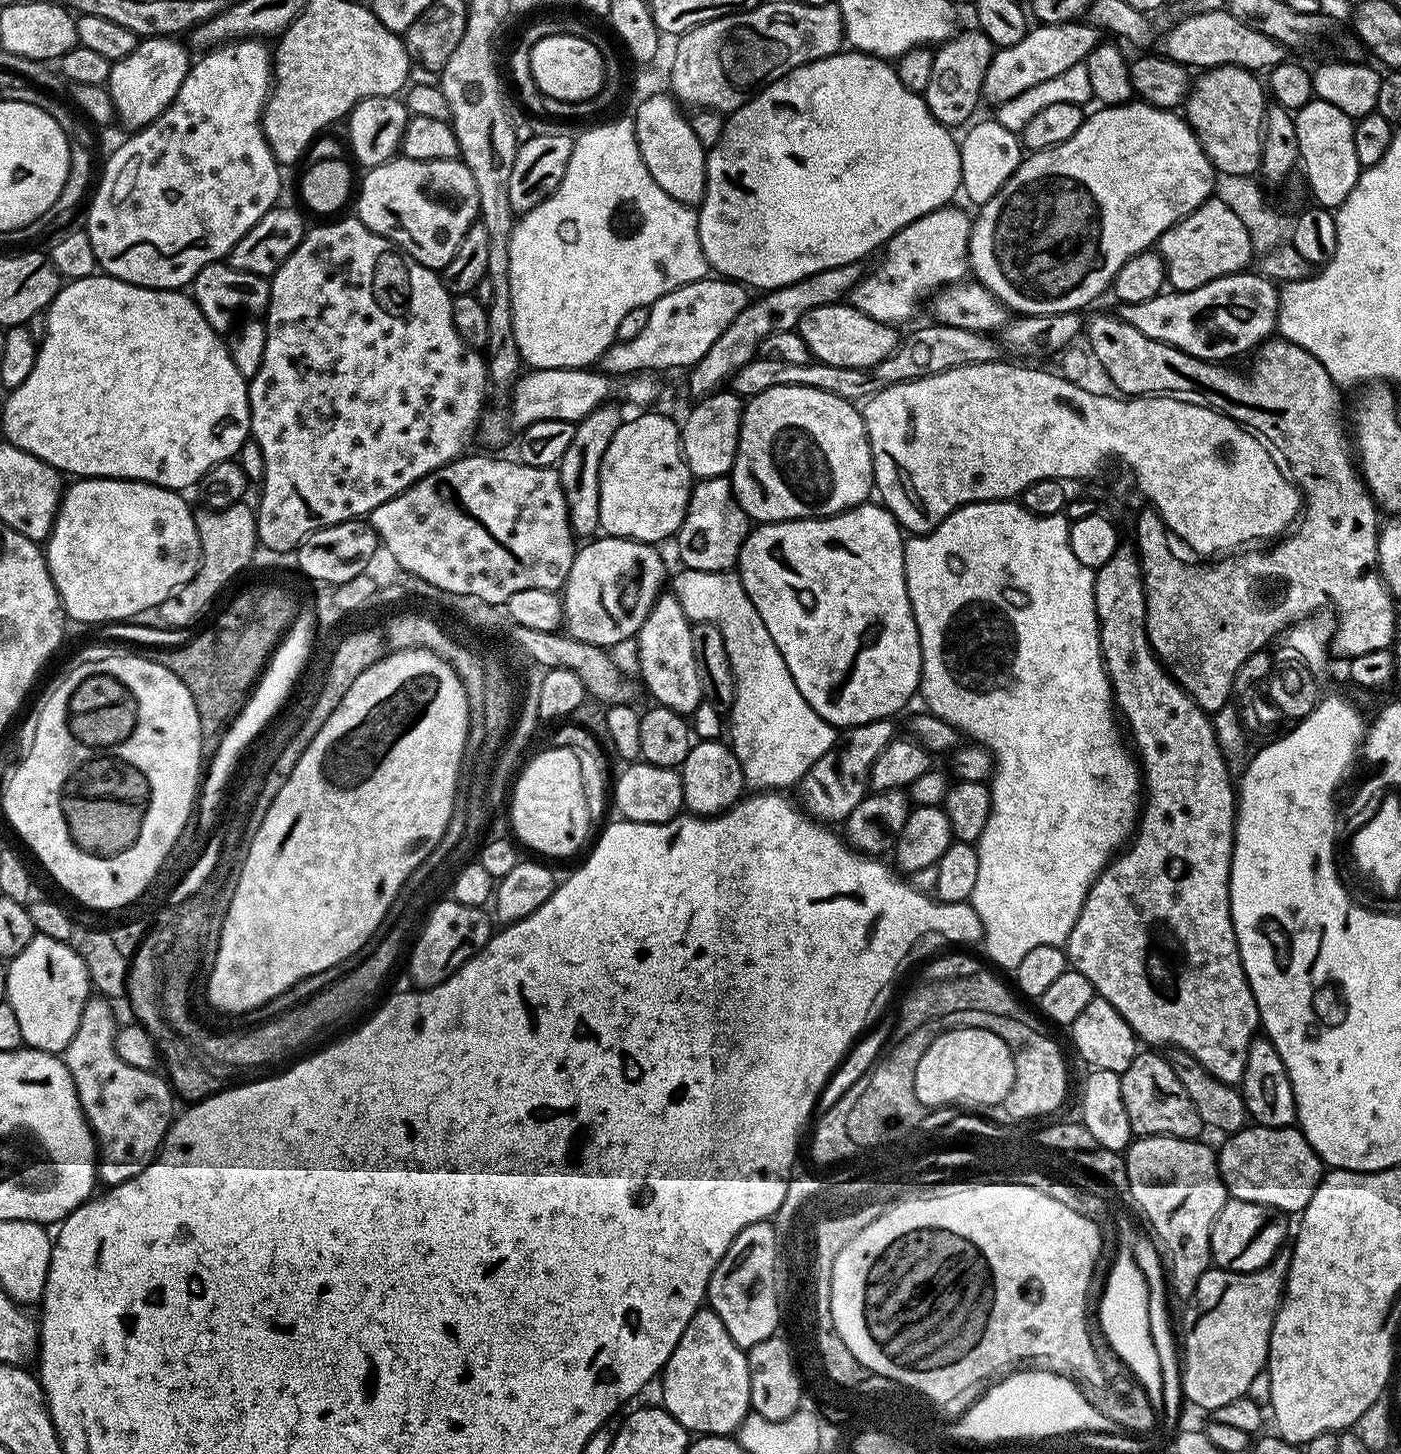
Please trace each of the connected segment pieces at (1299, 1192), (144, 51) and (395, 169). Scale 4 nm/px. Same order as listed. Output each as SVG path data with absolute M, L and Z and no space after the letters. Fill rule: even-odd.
M1250 1124L1241 1131L1231 1133L1225 1140L1222 1148L1217 1151L1217 1164L1231 1199L1258 1202L1259 1205L1268 1205L1285 1214L1299 1214L1309 1204L1326 1175L1323 1160L1297 1127L1262 1127Z
M150 36L141 39L126 58L113 63L106 87L114 102L116 120L124 123L128 130L146 127L174 102L178 86L182 86L190 67L189 49L184 49L180 42L167 36Z
M393 158L387 160L386 163L378 165L376 168L369 168L363 173L364 181L359 181L358 195L356 200L355 215L360 221L367 226L371 232L377 232L380 236L384 236L387 240L395 244L401 252L405 252L407 256L417 260L419 264L424 264L427 268L433 270L443 270L446 262L450 262L450 258L454 258L454 250L458 250L458 242L462 242L462 238L466 234L466 230L470 230L472 224L477 223L480 207L478 206L478 186L474 186L474 174L470 174L470 170L464 165L463 159L454 160L405 160L403 158Z

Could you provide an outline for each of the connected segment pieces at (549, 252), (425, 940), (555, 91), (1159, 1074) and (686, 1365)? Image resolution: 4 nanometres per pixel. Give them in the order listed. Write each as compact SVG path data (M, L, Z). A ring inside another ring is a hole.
M608 120L605 124L596 124L588 128L572 142L570 162L566 162L566 174L562 174L562 182L558 182L558 190L550 194L541 204L523 213L512 225L510 238L510 302L514 314L514 342L520 351L520 359L529 369L533 368L586 368L595 365L600 355L616 343L618 322L629 310L648 308L662 294L670 294L670 290L678 290L678 286L686 286L690 282L698 282L709 275L708 260L704 257L702 242L698 238L698 212L695 207L678 202L650 178L650 170L646 170L646 162L642 162L642 154L636 141L636 121Z
M445 898L428 912L424 920L424 929L412 948L412 957L408 960L408 972L417 989L433 988L460 969L475 953L486 946L492 937L494 920L487 911L478 906L464 906L462 902ZM493 924L493 925L492 925Z
M555 33L538 41L529 52L526 70L534 74L534 82L542 94L566 103L592 99L605 84L605 63L598 46L568 33Z
M1137 1051L1134 1062L1130 1062L1125 1072L1120 1073L1122 1102L1126 1102L1126 1118L1130 1118L1132 1135L1136 1138L1173 1136L1195 1140L1205 1131L1202 1118L1198 1118L1198 1110L1194 1110L1194 1102L1190 1102L1190 1094L1186 1094L1182 1082L1178 1082L1178 1074L1174 1074L1172 1064L1156 1052L1159 1051Z
M701 1306L694 1318L686 1322L686 1330L682 1330L682 1338L678 1338L678 1346L674 1346L674 1354L666 1362L662 1379L664 1411L670 1413L689 1433L702 1436L732 1436L739 1429L740 1423L750 1415L750 1366L748 1354L739 1348L730 1338L726 1326L722 1326L722 1318L713 1312L711 1307Z

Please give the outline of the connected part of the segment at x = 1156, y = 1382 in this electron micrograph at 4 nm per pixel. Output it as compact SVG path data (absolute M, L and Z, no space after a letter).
M1128 1218L1114 1222L1117 1230L1117 1254L1100 1299L1100 1325L1111 1348L1122 1363L1134 1374L1134 1378L1146 1390L1150 1402L1156 1409L1162 1409L1162 1366L1158 1366L1158 1354L1149 1330L1149 1288L1145 1275L1138 1269L1133 1256L1136 1230Z

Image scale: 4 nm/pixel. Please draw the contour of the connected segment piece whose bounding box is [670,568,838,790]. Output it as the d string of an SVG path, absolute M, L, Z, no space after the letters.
M684 568L683 570L680 570L680 573L677 574L676 577L671 577L670 580L670 588L671 591L676 595L678 598L678 602L682 606L682 614L686 614L686 618L690 621L692 621L693 624L709 624L710 626L718 626L719 632L722 633L722 642L726 642L726 654L730 658L730 666L732 667L732 673L734 674L734 678L736 679L736 697L734 698L734 702L732 703L731 709L730 709L730 717L732 716L732 721L728 722L726 724L726 732L729 736L732 735L732 740L730 739L730 747L732 749L732 753L736 755L738 758L738 762L742 766L742 774L744 775L744 783L747 785L749 789L752 790L788 790L788 787L799 785L800 780L805 776L806 773L809 772L809 770L814 766L814 762L818 762L818 758L822 758L825 756L827 752L829 752L832 747L836 744L836 741L838 739L838 732L837 729L833 728L832 724L830 722L826 722L820 715L815 712L815 710L810 706L810 702L806 702L806 698L802 698L802 690L798 690L798 686L794 686L794 678L790 674L790 670L786 666L786 658L782 658L782 654L778 654L778 646L774 646L774 638L770 638L770 630L766 630L766 622L762 622L762 618L758 615L758 610L754 610L754 602L750 602L750 598L746 594L746 590L742 586L742 582L740 581L739 575L735 571L729 570L726 572L707 572L706 570L694 570L693 568Z

